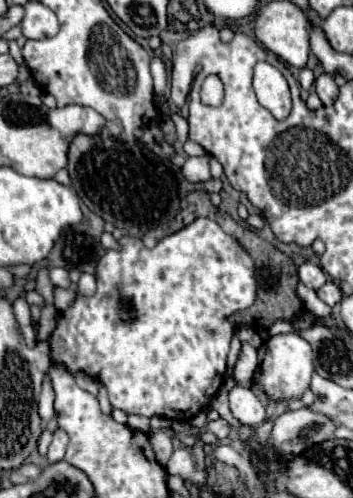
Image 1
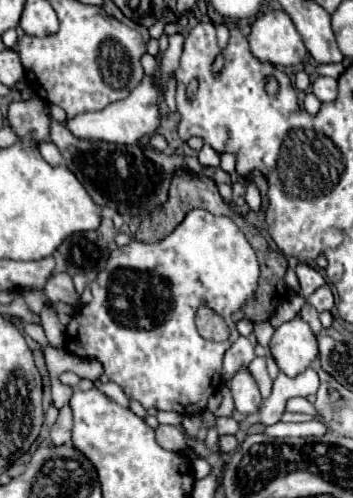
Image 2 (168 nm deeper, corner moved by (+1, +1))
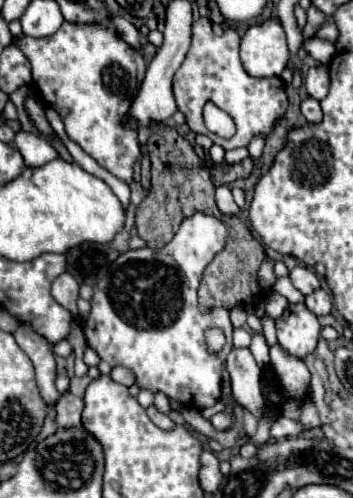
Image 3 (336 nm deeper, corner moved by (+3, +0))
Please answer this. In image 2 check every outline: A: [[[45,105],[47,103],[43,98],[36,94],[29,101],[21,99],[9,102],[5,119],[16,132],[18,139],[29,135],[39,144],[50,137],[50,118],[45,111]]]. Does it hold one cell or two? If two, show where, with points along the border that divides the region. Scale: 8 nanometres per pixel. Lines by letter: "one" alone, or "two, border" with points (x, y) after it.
A: one

